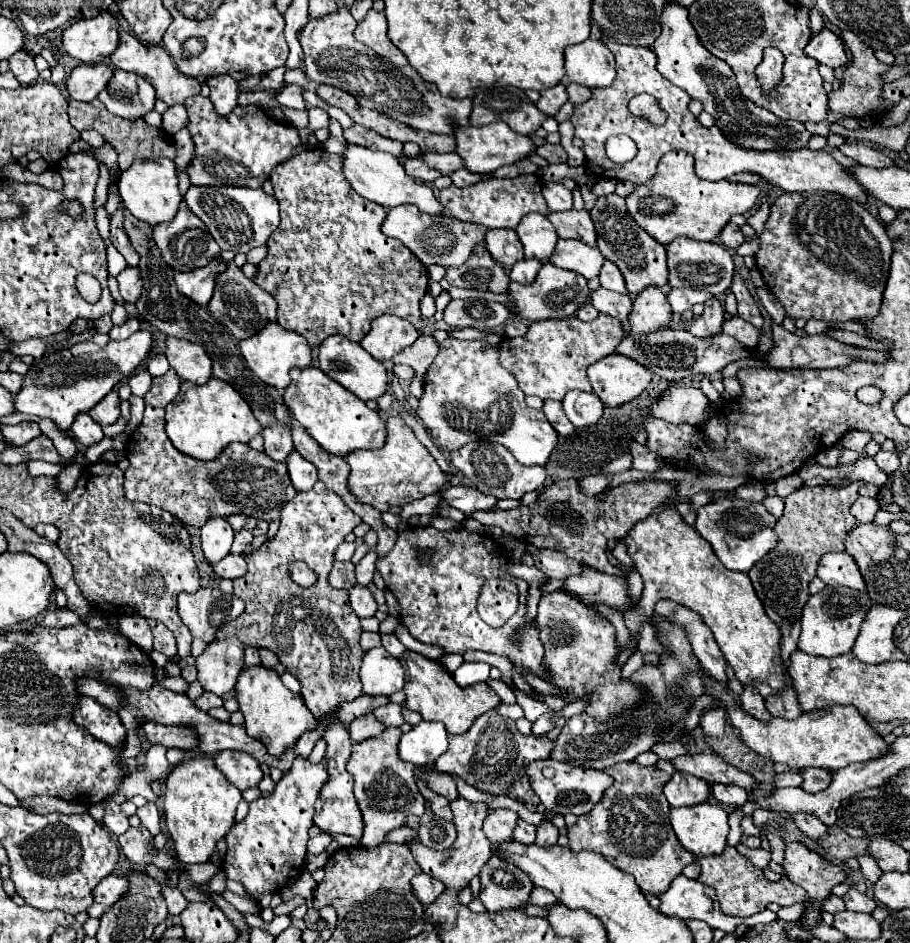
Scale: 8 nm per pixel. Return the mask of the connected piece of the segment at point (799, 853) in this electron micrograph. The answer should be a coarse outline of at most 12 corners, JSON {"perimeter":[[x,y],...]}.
{"perimeter":[[799,842],[785,846],[787,878],[813,900],[801,922],[815,926],[821,902],[845,872]]}

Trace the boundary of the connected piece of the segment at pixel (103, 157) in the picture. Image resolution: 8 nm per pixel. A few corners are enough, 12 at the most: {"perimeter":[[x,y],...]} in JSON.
{"perimeter":[[105,142],[101,148],[87,148],[97,162],[109,168],[111,182],[117,182],[121,170],[117,152]]}

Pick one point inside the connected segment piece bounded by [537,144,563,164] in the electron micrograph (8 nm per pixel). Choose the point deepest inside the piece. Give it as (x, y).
(545, 151)

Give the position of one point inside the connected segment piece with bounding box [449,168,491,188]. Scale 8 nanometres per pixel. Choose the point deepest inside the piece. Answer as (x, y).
(462, 177)

